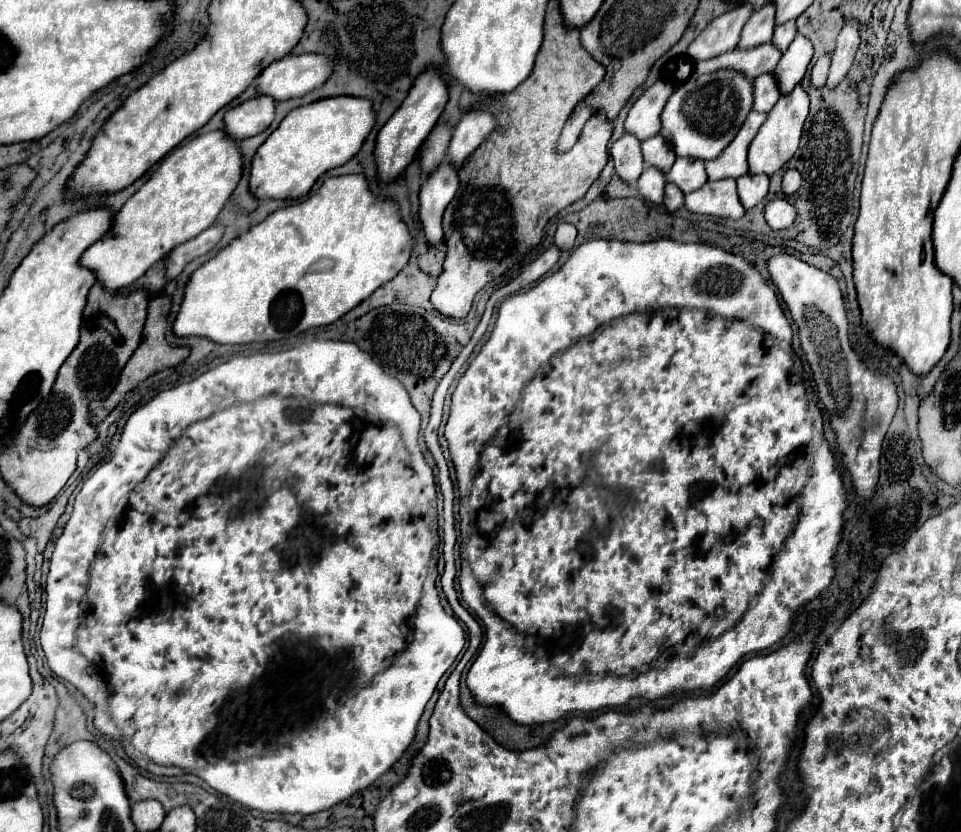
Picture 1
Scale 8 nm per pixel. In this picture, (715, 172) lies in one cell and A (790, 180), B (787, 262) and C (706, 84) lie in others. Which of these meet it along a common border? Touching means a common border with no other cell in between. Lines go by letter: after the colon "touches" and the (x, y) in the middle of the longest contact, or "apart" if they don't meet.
A: apart
B: apart
C: touches (732, 140)

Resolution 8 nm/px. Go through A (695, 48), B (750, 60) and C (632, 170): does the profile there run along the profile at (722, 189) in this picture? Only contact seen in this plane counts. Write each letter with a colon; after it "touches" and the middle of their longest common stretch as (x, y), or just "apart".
A: apart
B: apart
C: apart

